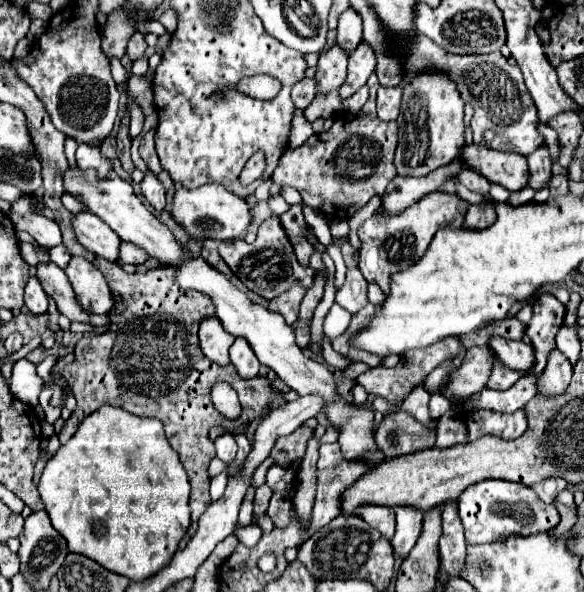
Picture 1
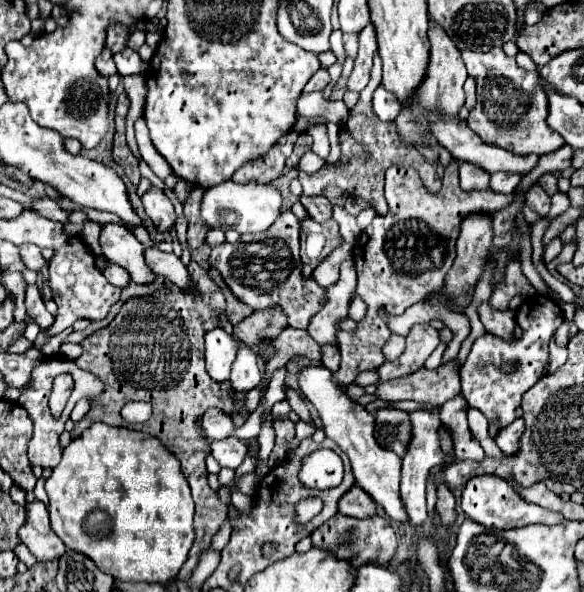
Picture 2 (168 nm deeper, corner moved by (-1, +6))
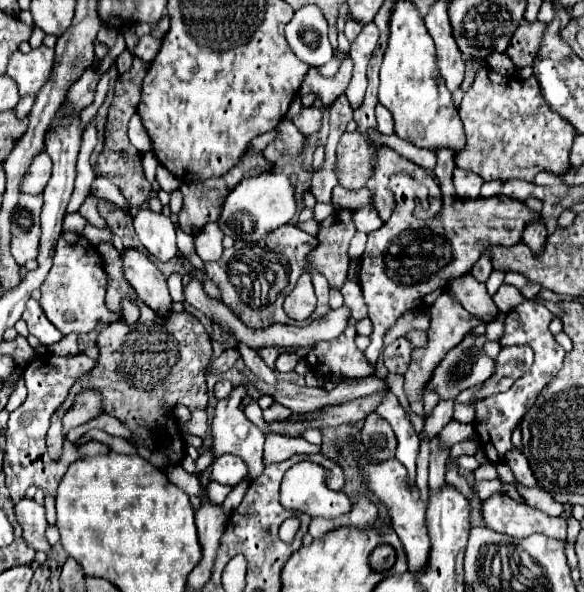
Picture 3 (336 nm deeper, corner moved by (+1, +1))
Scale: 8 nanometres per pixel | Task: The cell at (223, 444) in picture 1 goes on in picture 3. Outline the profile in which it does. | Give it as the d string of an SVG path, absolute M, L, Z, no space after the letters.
M221 455L219 459L213 461L211 465L213 469L213 481L221 483L221 485L237 485L243 481L243 477L247 475L247 465L241 457L235 455Z

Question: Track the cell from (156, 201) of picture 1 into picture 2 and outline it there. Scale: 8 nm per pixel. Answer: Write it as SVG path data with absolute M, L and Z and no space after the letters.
M151 186L145 194L143 194L143 206L145 206L145 212L147 216L153 220L153 224L161 230L161 232L167 232L171 230L171 226L175 226L175 220L177 220L177 214L173 210L173 204L171 200L167 198L167 194L155 186Z

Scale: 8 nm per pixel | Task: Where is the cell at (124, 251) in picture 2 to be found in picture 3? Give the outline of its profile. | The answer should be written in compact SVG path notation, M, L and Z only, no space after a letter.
M127 249L121 259L123 259L125 277L133 285L141 301L149 309L153 309L159 317L167 319L171 315L173 301L163 273L155 267L155 263L149 257L145 257L135 249Z

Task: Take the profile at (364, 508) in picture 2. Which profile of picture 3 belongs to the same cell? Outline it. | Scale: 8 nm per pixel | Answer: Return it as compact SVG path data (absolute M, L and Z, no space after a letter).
M303 461L297 463L295 467L291 467L283 481L281 481L281 505L287 511L299 511L299 513L307 513L311 517L325 517L325 519L335 519L343 513L347 513L351 509L351 499L345 493L335 493L331 489L327 489L326 481L327 471L323 471L319 465L311 463L311 461Z

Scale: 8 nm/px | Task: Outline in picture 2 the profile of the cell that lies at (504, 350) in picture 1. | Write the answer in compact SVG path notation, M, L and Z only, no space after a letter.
M483 302L479 306L479 318L485 326L485 330L493 336L499 336L507 342L515 340L513 338L513 328L515 328L515 314L511 310L493 310Z

